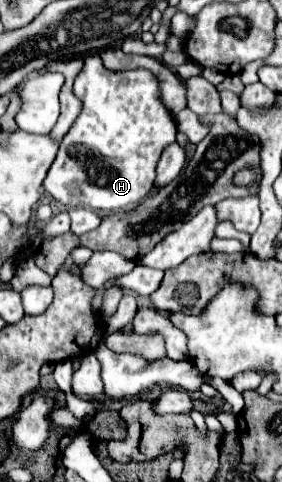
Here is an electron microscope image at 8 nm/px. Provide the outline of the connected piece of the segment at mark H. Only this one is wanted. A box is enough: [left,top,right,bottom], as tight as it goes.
[43,55,177,211]

